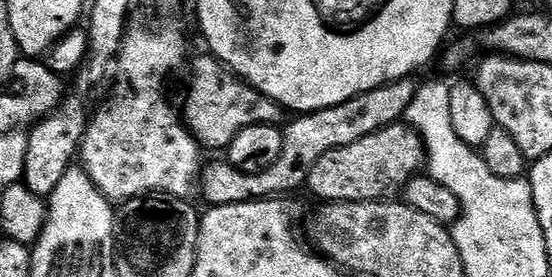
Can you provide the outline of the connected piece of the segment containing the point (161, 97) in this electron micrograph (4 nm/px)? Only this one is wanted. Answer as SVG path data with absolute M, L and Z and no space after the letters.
M129 29L120 44L120 52L114 62L116 94L112 94L89 117L84 139L80 142L78 162L90 176L90 180L113 204L123 204L130 198L146 194L169 194L175 198L191 199L202 178L202 147L188 131L179 109L172 107L168 99L168 81L189 61L188 42L180 30Z

